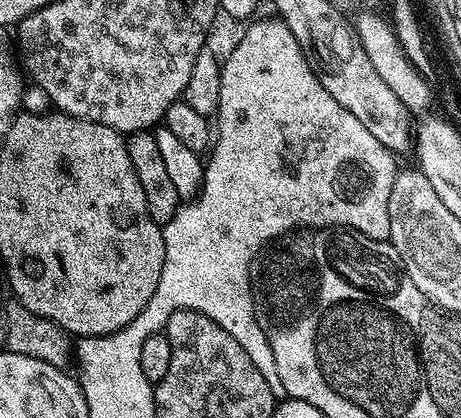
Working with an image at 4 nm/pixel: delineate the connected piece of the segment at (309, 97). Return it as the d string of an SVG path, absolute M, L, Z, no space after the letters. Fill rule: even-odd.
M254 19L248 25L250 28L238 38L237 45L230 50L229 57L224 57L221 65L219 106L215 117L215 139L211 144L211 155L208 157L210 160L207 160L205 164L205 178L195 202L186 203L178 208L175 218L171 218L163 225L165 233L163 274L159 278L159 286L155 290L155 294L151 294L151 302L147 302L147 306L143 306L141 313L131 322L127 322L127 326L115 330L110 336L83 336L76 341L75 364L77 360L78 370L76 369L76 371L79 373L82 390L121 390L123 374L139 370L139 353L143 351L143 341L146 338L151 338L151 334L164 329L171 313L178 312L180 308L186 308L202 312L204 316L211 318L219 326L223 326L223 330L227 330L227 334L231 334L231 338L235 338L235 342L239 342L239 346L243 346L243 354L247 354L247 358L251 358L255 370L259 370L259 374L263 374L263 382L267 382L267 387L270 388L274 401L280 402L286 399L283 382L275 370L275 356L271 354L271 348L267 346L265 335L259 330L257 320L253 317L253 296L249 293L249 267L253 265L253 259L256 258L257 253L269 241L285 235L290 230L303 228L354 228L356 232L367 234L367 238L389 239L391 234L391 218L389 217L391 186L395 186L395 178L399 171L399 165L393 161L396 160L394 153L388 152L383 146L383 142L379 142L379 138L375 138L375 134L371 134L367 130L367 126L363 126L363 122L359 122L359 118L355 118L355 114L351 114L351 110L339 106L339 102L335 102L335 98L331 98L331 94L327 94L323 82L319 82L314 65L310 64L309 59L305 57L305 52L299 46L299 42L295 42L295 34L291 34L291 30L284 20L272 19Z

